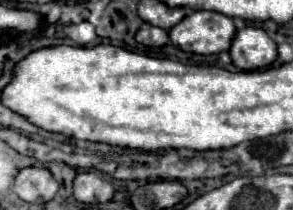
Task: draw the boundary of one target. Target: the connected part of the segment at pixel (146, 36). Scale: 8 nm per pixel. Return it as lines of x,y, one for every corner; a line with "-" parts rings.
142,26
136,34
136,42
144,44
144,46
164,46
168,42
168,32
162,30
162,28
156,28
156,26

